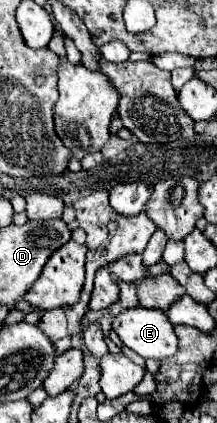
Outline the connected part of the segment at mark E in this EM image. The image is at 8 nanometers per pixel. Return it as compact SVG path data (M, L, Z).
M143 306L127 308L113 318L119 340L141 358L165 360L177 352L177 336L167 314Z

